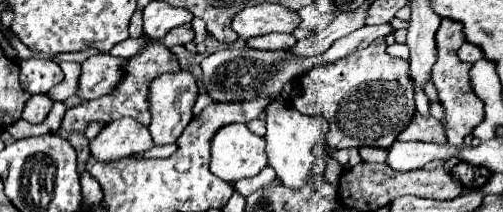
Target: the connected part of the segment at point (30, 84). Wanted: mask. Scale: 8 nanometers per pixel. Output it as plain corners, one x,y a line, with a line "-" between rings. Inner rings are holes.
27,59
21,61
21,85
31,95
47,93
51,87
63,81
61,67
51,59

